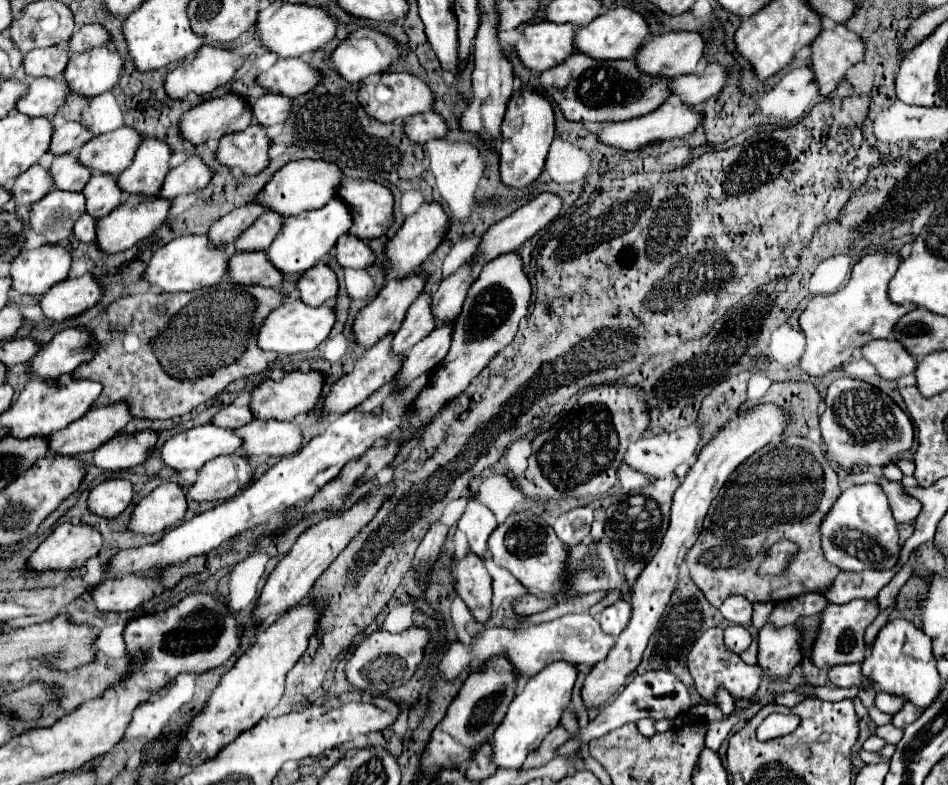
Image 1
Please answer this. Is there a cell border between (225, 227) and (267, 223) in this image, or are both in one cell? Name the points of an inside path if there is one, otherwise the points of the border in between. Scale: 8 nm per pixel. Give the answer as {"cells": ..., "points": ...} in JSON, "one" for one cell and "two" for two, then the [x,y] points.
{"cells":"two","points":[[233,246],[236,240],[264,212],[267,212],[267,209]]}

